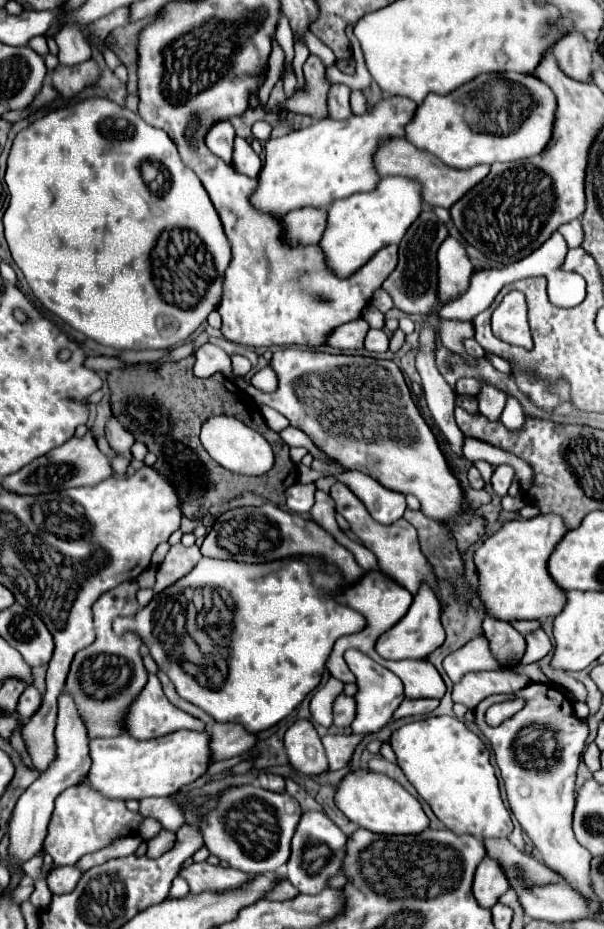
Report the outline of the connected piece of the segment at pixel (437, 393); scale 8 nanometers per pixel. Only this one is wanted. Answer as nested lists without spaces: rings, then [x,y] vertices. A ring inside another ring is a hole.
[[[423,325],[421,327],[421,349],[419,349],[419,355],[417,355],[417,371],[419,371],[421,379],[423,379],[425,399],[427,399],[427,405],[431,409],[431,413],[433,413],[433,419],[435,419],[437,427],[441,429],[445,439],[449,441],[453,453],[459,459],[465,459],[465,455],[463,455],[465,435],[461,433],[461,429],[457,427],[455,417],[453,417],[455,393],[445,383],[441,373],[437,371],[433,343],[435,343],[433,327],[431,325]]]

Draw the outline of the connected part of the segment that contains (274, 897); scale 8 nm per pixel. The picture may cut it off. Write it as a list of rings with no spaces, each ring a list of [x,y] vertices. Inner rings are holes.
[[[283,873],[273,875],[271,879],[273,879],[275,885],[273,885],[271,891],[265,893],[263,899],[267,899],[267,901],[287,901],[287,899],[293,899],[293,897],[299,895],[299,891],[293,889],[293,885],[289,883],[289,879]]]

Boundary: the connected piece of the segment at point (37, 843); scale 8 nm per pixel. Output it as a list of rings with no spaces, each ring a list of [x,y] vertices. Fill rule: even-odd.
[[[63,691],[59,697],[59,717],[55,727],[55,759],[49,763],[49,767],[27,787],[27,791],[21,795],[21,799],[15,805],[13,817],[11,817],[11,845],[9,853],[13,857],[13,863],[23,865],[27,859],[31,859],[37,851],[43,849],[45,829],[49,825],[49,817],[53,811],[55,797],[65,791],[67,787],[79,785],[81,779],[89,771],[89,739],[85,733],[85,725],[81,717],[77,717],[77,709],[73,705],[73,699]]]

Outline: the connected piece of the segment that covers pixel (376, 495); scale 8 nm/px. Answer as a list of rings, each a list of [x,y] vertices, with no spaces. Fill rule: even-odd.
[[[345,471],[339,475],[339,479],[343,483],[349,483],[349,489],[357,493],[357,497],[361,499],[361,503],[367,507],[369,515],[375,521],[391,525],[393,521],[403,517],[407,509],[403,493],[385,489],[379,481],[375,481],[363,471]]]

